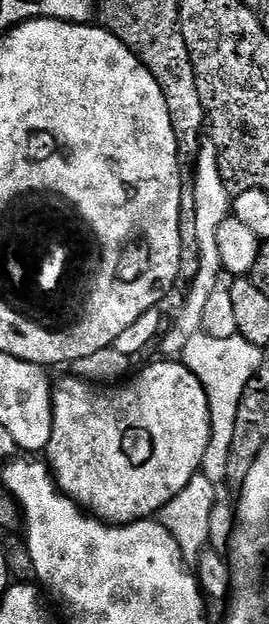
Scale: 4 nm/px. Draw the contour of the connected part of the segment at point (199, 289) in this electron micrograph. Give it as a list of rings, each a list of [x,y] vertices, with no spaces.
[[[211,141],[205,142],[200,148],[200,155],[196,159],[196,184],[195,184],[195,206],[198,213],[198,238],[201,242],[201,260],[199,262],[198,277],[195,277],[188,291],[183,296],[184,304],[172,323],[172,328],[163,332],[159,340],[161,356],[180,357],[183,356],[186,344],[190,337],[201,334],[202,316],[206,310],[208,298],[214,294],[214,289],[221,286],[220,275],[225,274],[222,257],[219,256],[218,229],[230,215],[230,192],[228,186],[222,181],[222,173],[216,156],[216,146]]]

